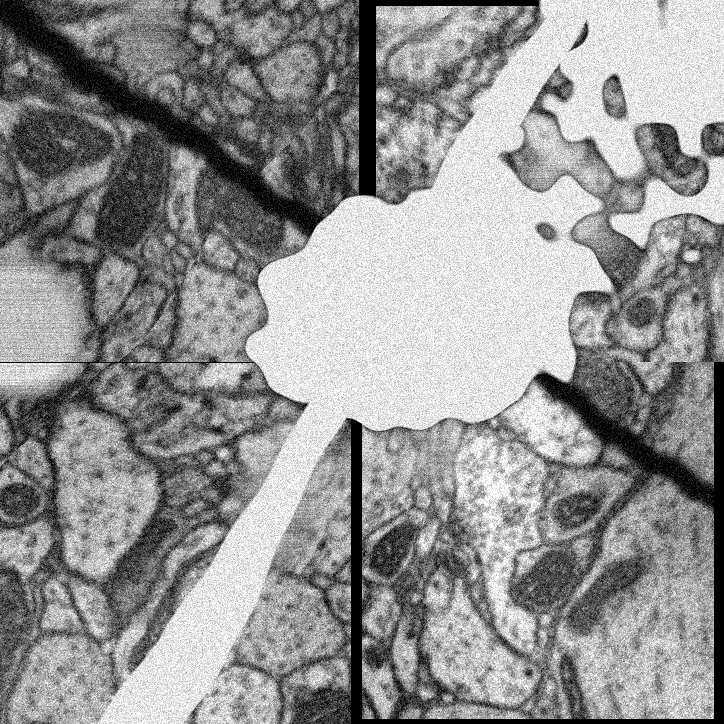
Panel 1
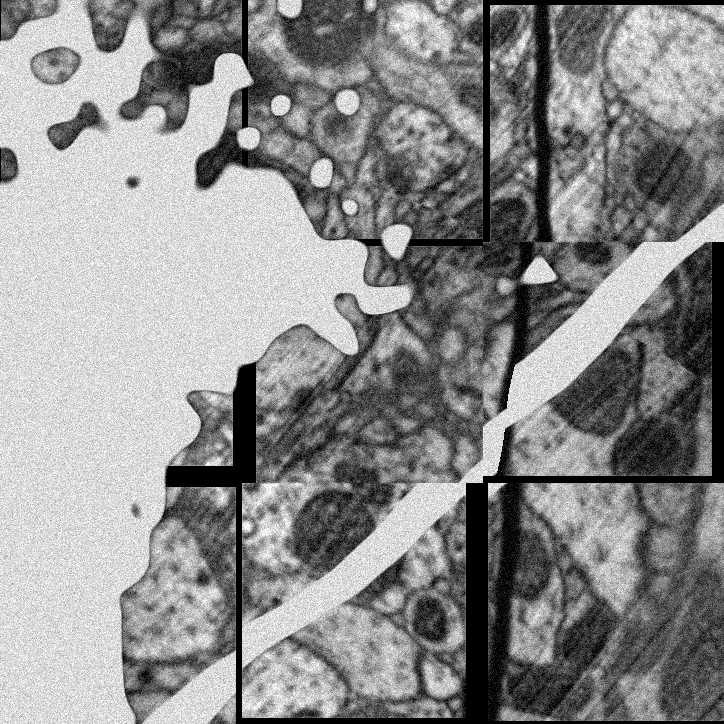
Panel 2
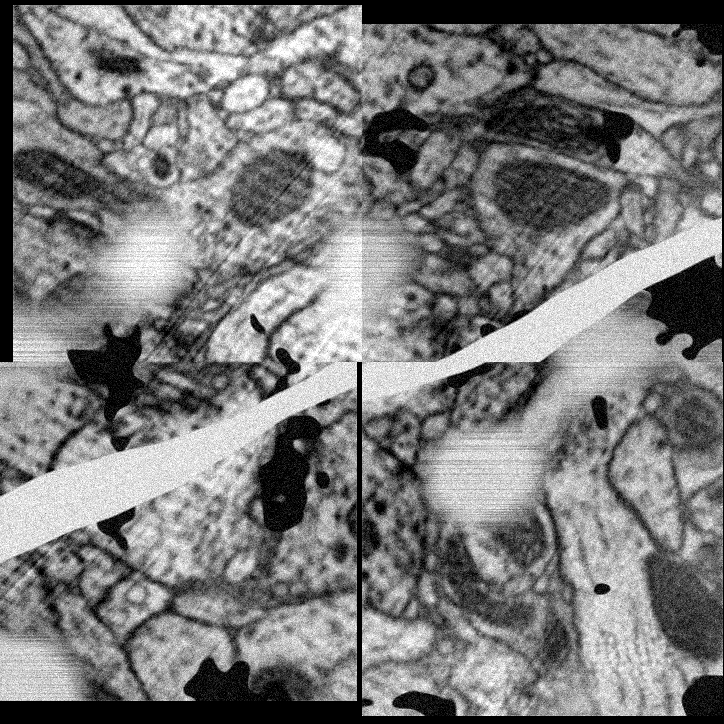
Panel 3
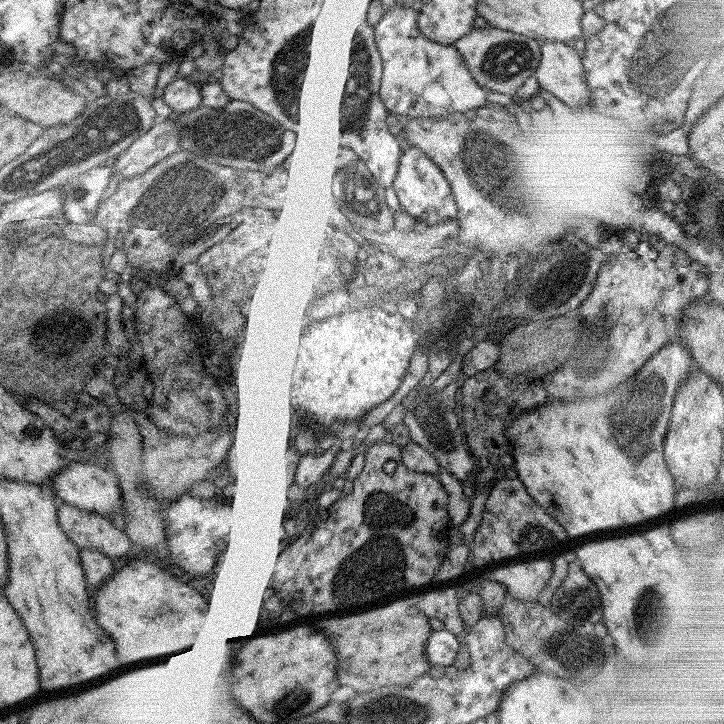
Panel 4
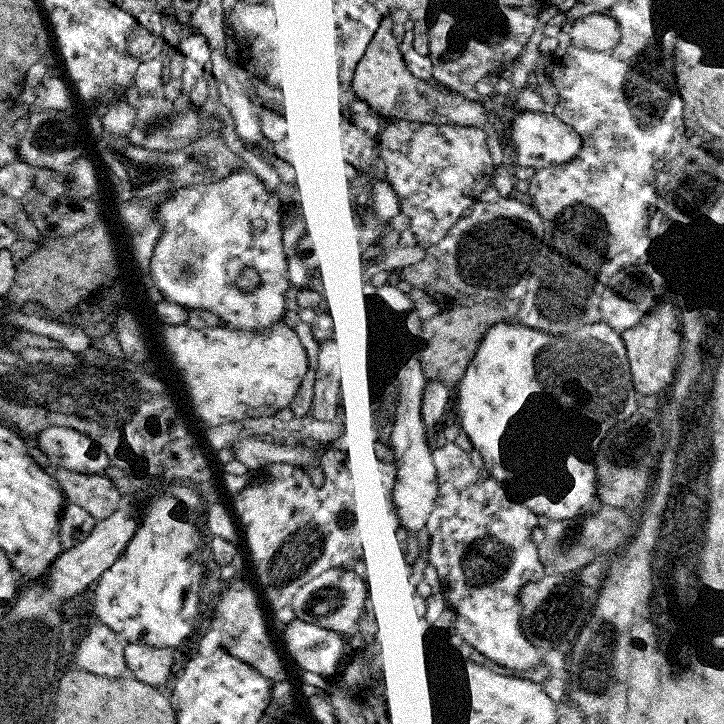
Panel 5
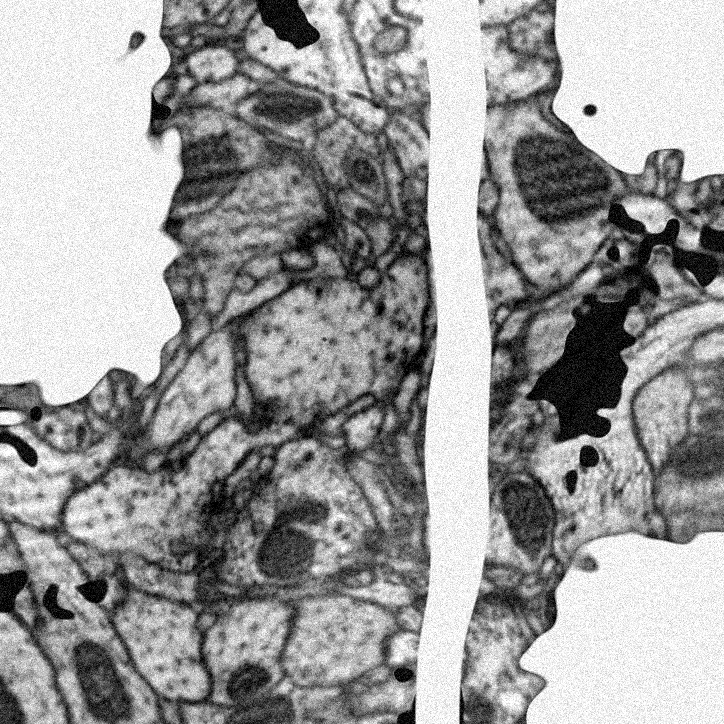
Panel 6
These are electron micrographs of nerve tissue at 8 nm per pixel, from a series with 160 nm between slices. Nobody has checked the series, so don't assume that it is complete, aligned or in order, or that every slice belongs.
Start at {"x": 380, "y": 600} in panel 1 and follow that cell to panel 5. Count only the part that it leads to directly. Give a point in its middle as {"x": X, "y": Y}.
{"x": 348, "y": 715}

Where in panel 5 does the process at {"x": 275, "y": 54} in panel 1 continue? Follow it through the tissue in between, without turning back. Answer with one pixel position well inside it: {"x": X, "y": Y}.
{"x": 380, "y": 78}

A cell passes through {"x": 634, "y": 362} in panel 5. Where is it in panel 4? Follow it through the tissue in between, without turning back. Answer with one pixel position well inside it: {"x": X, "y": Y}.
{"x": 698, "y": 424}

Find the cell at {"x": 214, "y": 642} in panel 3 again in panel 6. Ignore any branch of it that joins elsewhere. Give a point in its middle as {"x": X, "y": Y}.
{"x": 162, "y": 639}

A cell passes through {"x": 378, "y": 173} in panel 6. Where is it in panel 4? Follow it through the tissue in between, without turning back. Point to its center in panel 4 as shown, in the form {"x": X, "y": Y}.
{"x": 361, "y": 201}

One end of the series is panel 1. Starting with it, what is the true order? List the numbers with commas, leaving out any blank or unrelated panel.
1, 5, 2, 4, 6, 3

